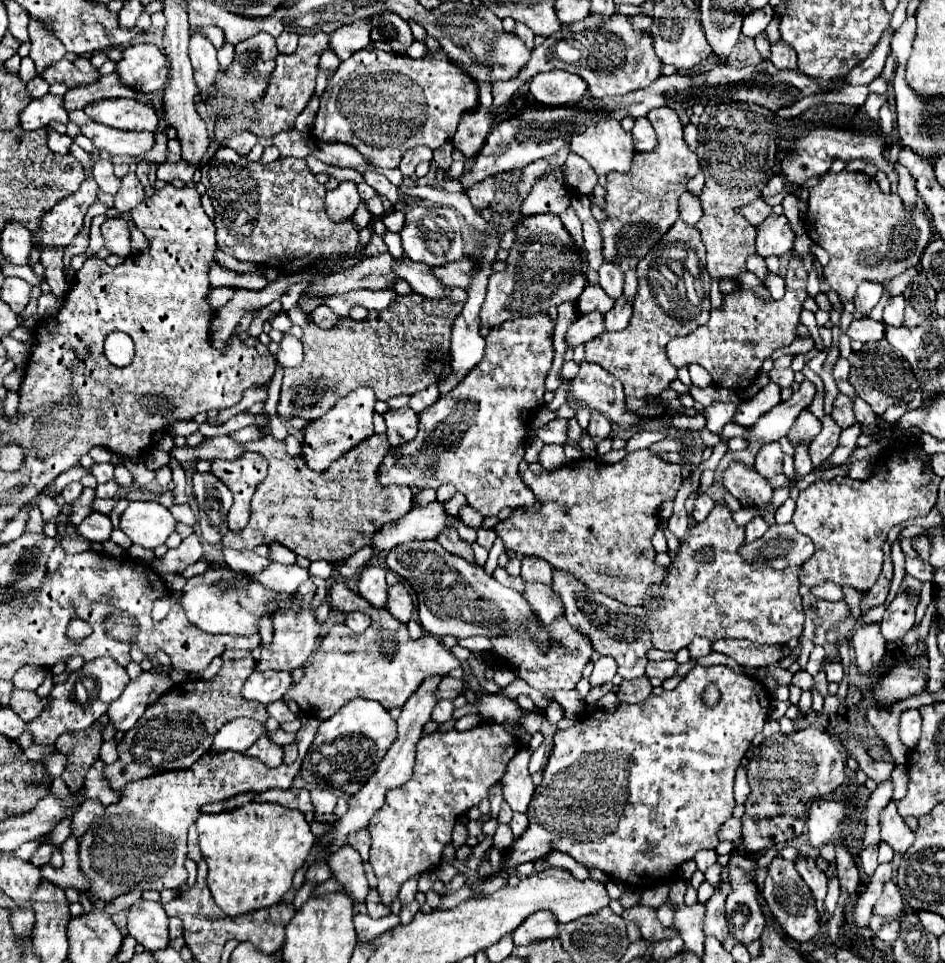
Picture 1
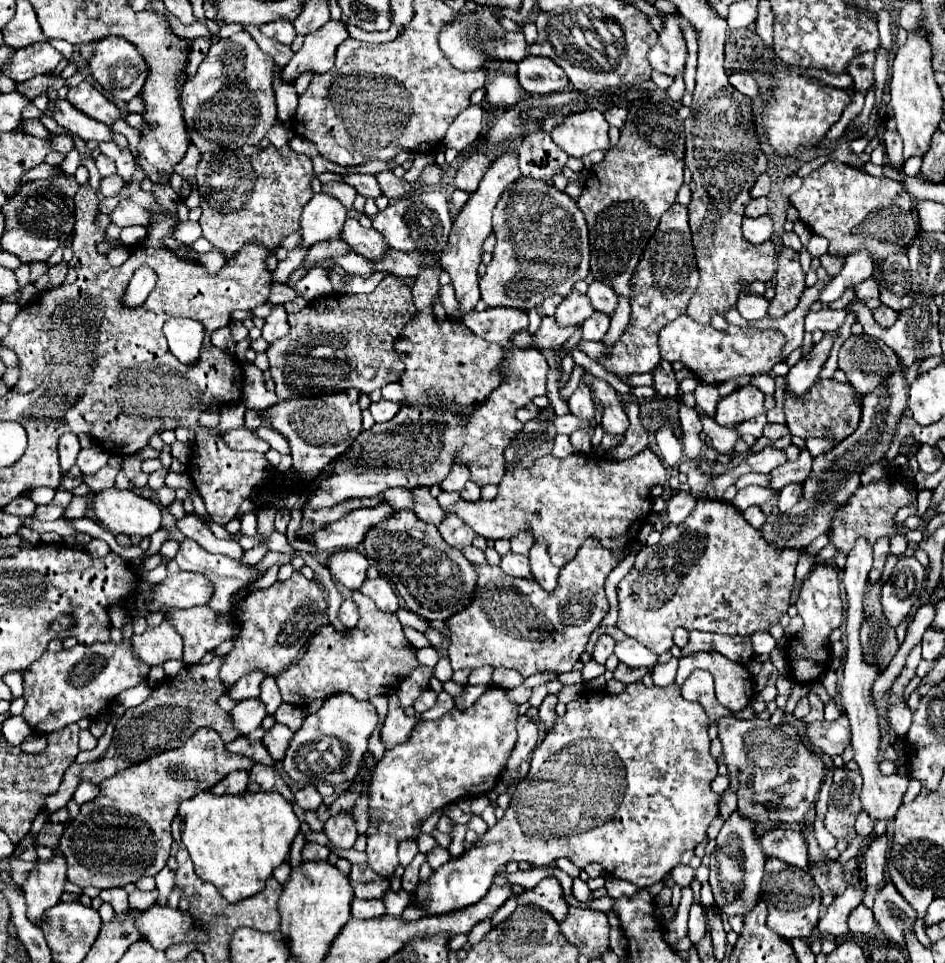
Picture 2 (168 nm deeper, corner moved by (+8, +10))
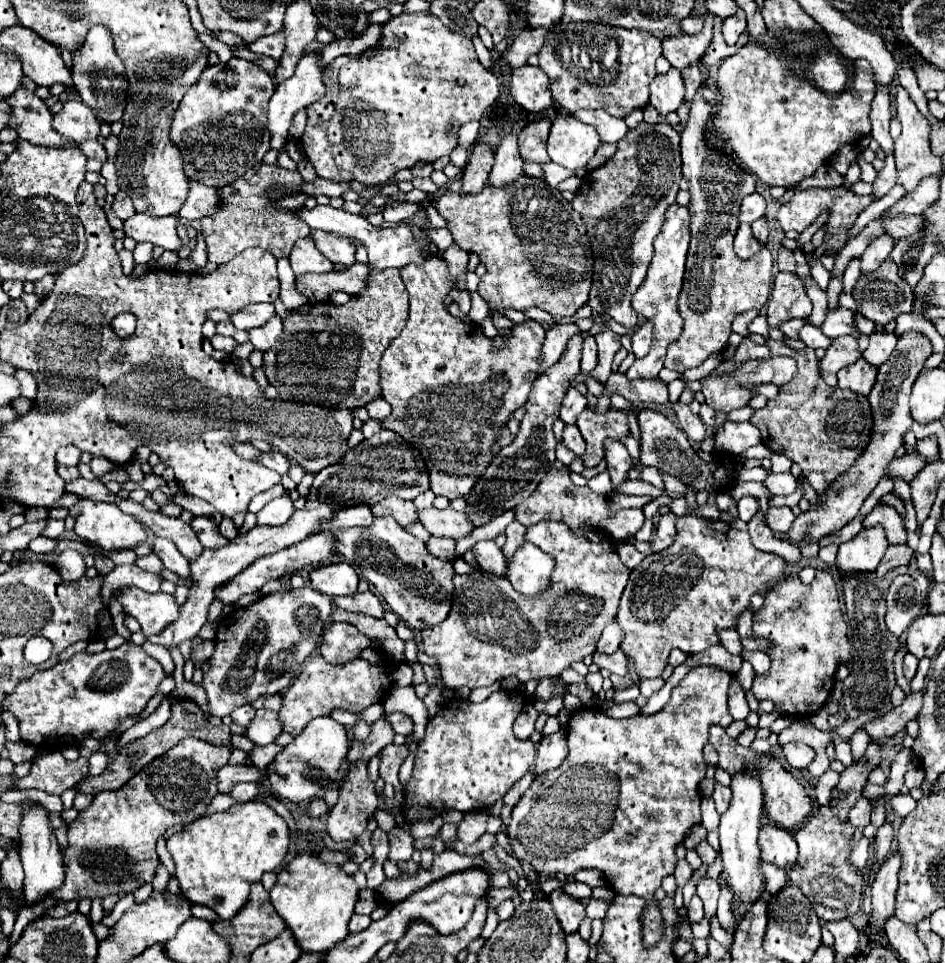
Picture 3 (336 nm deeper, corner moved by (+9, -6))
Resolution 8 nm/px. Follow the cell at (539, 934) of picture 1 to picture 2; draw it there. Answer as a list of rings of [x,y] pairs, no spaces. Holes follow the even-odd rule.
[[[555,876],[543,878],[535,888],[523,892],[517,896],[519,904],[537,904],[539,908],[545,908],[557,922],[565,920],[569,904],[565,902],[563,888]]]

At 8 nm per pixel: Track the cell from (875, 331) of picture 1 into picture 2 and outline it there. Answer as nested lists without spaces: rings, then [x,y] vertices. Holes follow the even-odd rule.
[[[819,310],[819,312],[809,312],[805,316],[805,330],[807,332],[813,332],[815,328],[817,330],[837,330],[841,328],[843,320],[845,320],[847,312],[845,310]]]

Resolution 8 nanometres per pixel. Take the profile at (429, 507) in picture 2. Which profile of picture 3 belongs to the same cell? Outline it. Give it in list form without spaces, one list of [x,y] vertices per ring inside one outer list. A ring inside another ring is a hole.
[[[388,496],[376,504],[370,506],[374,516],[392,516],[398,524],[402,526],[412,526],[412,524],[418,524],[418,516],[416,516],[416,506],[414,502],[406,502],[406,500],[400,500],[396,496]]]

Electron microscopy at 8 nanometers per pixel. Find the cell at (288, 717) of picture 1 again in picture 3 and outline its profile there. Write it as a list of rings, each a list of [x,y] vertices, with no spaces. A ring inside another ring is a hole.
[[[272,694],[272,696],[260,696],[258,700],[252,702],[252,706],[256,710],[260,708],[266,708],[266,710],[272,710],[272,712],[278,712],[280,706],[282,706],[282,696],[280,694]]]

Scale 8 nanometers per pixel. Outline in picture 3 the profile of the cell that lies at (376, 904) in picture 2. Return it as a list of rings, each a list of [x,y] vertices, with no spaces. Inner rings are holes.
[[[354,914],[352,920],[350,920],[350,932],[356,934],[356,932],[362,932],[364,928],[368,928],[372,924],[372,918],[370,916],[360,916],[360,914]]]

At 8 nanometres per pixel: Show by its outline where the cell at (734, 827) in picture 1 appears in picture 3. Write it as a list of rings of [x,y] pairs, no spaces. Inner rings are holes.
[[[716,784],[712,798],[714,798],[714,802],[716,802],[716,810],[718,810],[718,814],[724,814],[724,812],[728,810],[728,804],[732,802],[732,790],[726,788],[726,786]]]

